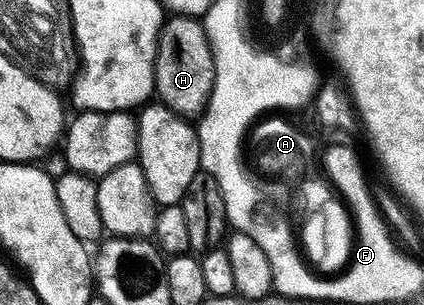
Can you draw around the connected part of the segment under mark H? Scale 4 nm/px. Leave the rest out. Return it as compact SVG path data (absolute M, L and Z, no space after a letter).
M173 16L164 25L163 33L157 45L157 64L155 68L155 94L160 105L180 114L186 120L196 119L204 115L209 98L213 94L215 84L215 64L213 63L213 49L209 47L209 38L205 35L205 27L196 17Z

